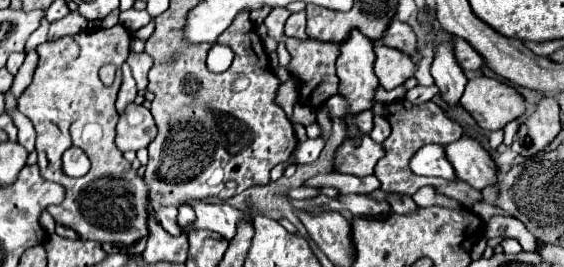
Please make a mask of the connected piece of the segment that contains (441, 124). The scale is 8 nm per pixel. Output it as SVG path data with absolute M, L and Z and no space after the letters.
M375 101L371 111L373 111L373 115L381 115L381 117L385 117L391 123L391 135L383 141L385 155L379 159L379 163L375 167L375 177L381 181L381 189L383 191L399 191L399 195L413 195L417 189L428 185L434 187L441 194L457 199L467 208L470 208L475 202L483 201L479 190L473 189L461 180L447 181L442 178L417 176L413 175L411 169L407 167L411 155L419 147L423 147L427 143L447 145L447 143L457 141L463 135L461 125L451 121L439 105L435 105L433 101L419 103L419 105L411 105L409 101L395 101L395 103Z

